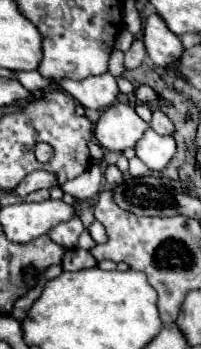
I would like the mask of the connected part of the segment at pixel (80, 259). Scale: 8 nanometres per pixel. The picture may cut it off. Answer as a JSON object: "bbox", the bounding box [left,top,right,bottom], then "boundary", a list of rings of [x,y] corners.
{"bbox":[62,246,96,270],"boundary":[[[78,246],[68,248],[62,258],[62,270],[84,270],[96,266],[96,260],[88,250],[82,250]]]}

